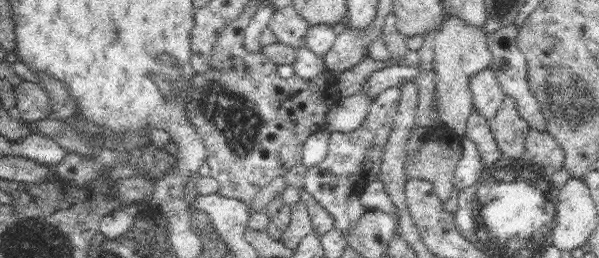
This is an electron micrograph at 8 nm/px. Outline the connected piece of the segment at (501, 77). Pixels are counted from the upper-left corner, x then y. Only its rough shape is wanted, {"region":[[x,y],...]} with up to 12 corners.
{"region":[[518,28],[488,36],[488,70],[530,128],[546,130],[526,82]]}

